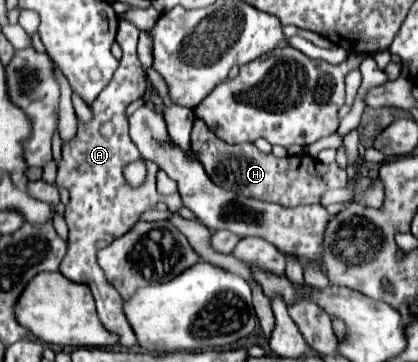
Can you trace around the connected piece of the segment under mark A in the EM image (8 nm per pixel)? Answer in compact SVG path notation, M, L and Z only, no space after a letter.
M118 22L118 38L124 56L120 60L120 68L114 74L114 80L100 92L98 100L92 104L92 122L90 124L78 124L78 134L62 144L62 162L58 166L56 182L66 186L70 192L70 202L66 206L66 224L70 228L68 232L68 252L60 264L60 272L72 280L72 282L84 282L90 286L94 298L98 316L102 318L102 324L106 328L120 334L120 344L134 346L136 336L132 326L128 324L124 312L122 312L122 298L110 284L106 284L106 278L102 276L102 268L96 264L96 252L98 248L104 248L110 244L110 240L126 234L138 220L138 216L144 210L150 210L160 194L156 192L156 174L158 166L154 162L146 162L148 176L144 186L130 188L124 180L124 166L128 162L134 162L140 158L140 152L136 144L128 136L128 120L124 116L124 110L130 102L138 100L148 90L146 72L142 70L138 56L136 56L136 44L138 44L140 30L128 22Z

